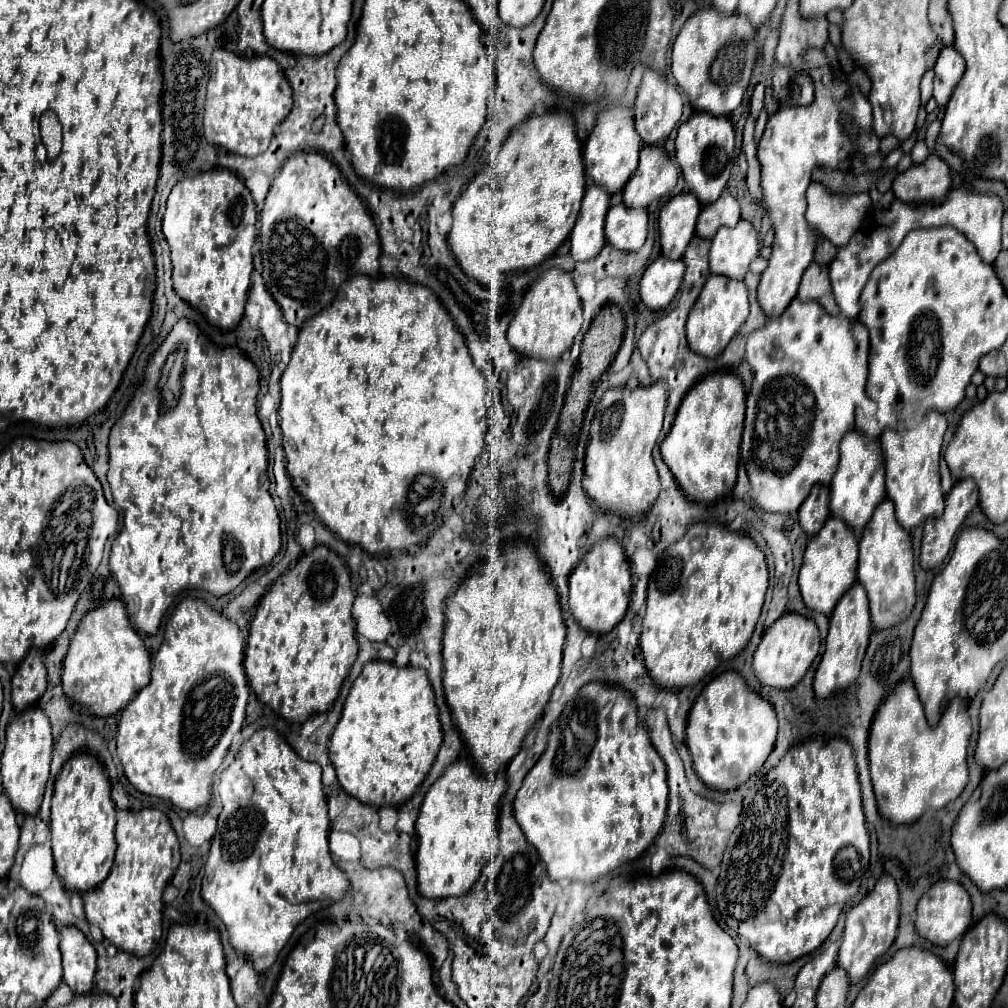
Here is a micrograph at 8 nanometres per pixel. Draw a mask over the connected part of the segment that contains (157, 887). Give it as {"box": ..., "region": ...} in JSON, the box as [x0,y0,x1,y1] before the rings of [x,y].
{"box":[82,809,180,955],"region":[[[116,809],[116,843],[118,843],[116,861],[108,877],[98,887],[82,895],[86,921],[92,927],[98,927],[104,939],[114,943],[118,949],[128,951],[132,955],[148,955],[162,937],[162,893],[180,863],[178,837],[168,817],[158,809],[140,809],[140,811]]]}

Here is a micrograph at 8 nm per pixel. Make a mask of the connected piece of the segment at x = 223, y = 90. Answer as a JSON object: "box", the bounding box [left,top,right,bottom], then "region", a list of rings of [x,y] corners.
{"box":[204,49,292,157],"region":[[[216,49],[212,53],[204,109],[204,137],[208,143],[246,157],[260,155],[268,149],[276,125],[290,113],[290,107],[292,87],[270,55],[246,59],[226,49]]]}

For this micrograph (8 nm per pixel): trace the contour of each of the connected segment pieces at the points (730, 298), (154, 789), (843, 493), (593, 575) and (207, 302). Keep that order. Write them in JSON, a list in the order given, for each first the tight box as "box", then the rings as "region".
[{"box":[688,275,748,357],"region":[[[710,275],[706,285],[700,291],[700,299],[696,307],[692,307],[692,315],[688,315],[688,345],[692,351],[704,357],[716,357],[724,351],[732,335],[740,329],[740,325],[748,317],[748,291],[746,285],[738,279],[728,279],[724,275]]]},{"box":[118,599,250,811],"region":[[[184,599],[166,625],[166,643],[152,661],[152,681],[124,709],[118,723],[118,757],[128,781],[144,795],[174,803],[184,811],[206,805],[212,797],[212,779],[222,765],[232,737],[240,733],[250,695],[242,657],[244,639],[236,623],[212,609],[204,599]]]},{"box":[830,431,884,531],"region":[[[848,431],[840,441],[840,465],[830,487],[830,513],[844,519],[850,529],[860,531],[870,521],[876,505],[884,499],[884,463],[880,463],[880,443],[866,439],[860,431]]]},{"box":[568,537,632,635],"region":[[[606,537],[580,559],[568,581],[570,587],[570,611],[578,625],[594,635],[604,635],[616,627],[630,603],[632,579],[628,557],[616,537]]]},{"box":[162,169,256,329],"region":[[[212,169],[174,185],[162,219],[162,231],[170,245],[174,291],[192,307],[200,309],[212,325],[234,329],[244,315],[246,291],[252,273],[252,247],[256,241],[256,203],[244,181],[228,169]]]}]

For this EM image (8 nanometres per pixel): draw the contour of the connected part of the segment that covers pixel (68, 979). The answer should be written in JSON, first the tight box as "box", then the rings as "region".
{"box":[60,925,96,993],"region":[[[72,925],[60,929],[60,949],[62,949],[62,969],[64,983],[74,993],[86,993],[94,987],[96,971],[96,951],[86,935]]]}

